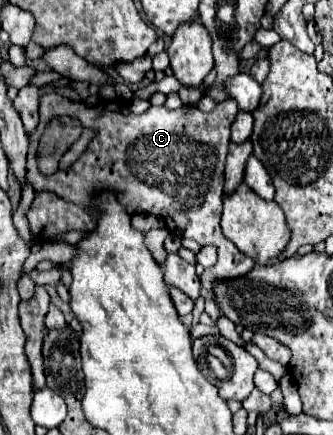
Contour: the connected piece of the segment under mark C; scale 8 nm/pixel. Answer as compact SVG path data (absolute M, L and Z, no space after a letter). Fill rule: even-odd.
M56 92L40 98L40 124L30 138L28 176L26 180L40 190L50 190L64 200L80 204L82 208L96 208L96 198L102 192L114 192L128 214L148 212L160 216L168 230L180 238L192 238L200 246L214 244L218 261L200 276L206 292L214 292L214 282L234 280L254 268L254 260L236 250L236 246L222 234L222 186L224 162L230 144L230 126L238 114L234 100L226 100L212 112L202 112L198 106L182 106L168 110L164 106L150 106L144 114L132 114L128 100L110 100L98 106L84 106L68 100ZM56 116L74 116L84 128L94 130L94 138L84 154L66 170L56 170L44 176L36 164L38 140Z

